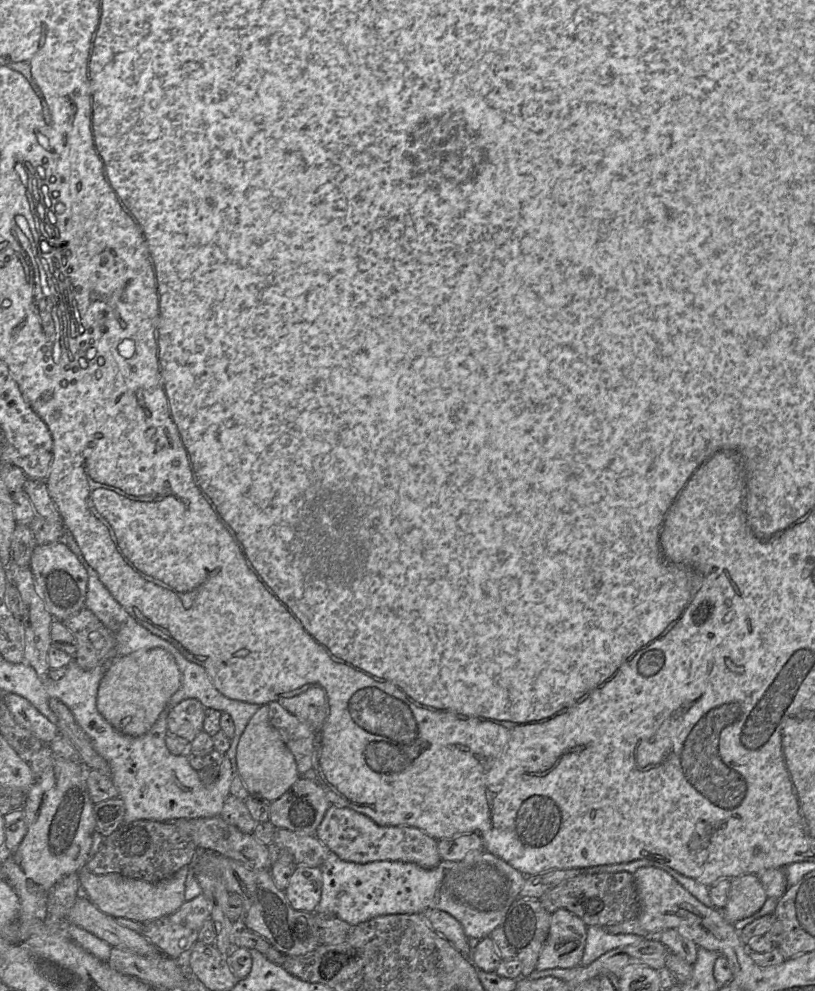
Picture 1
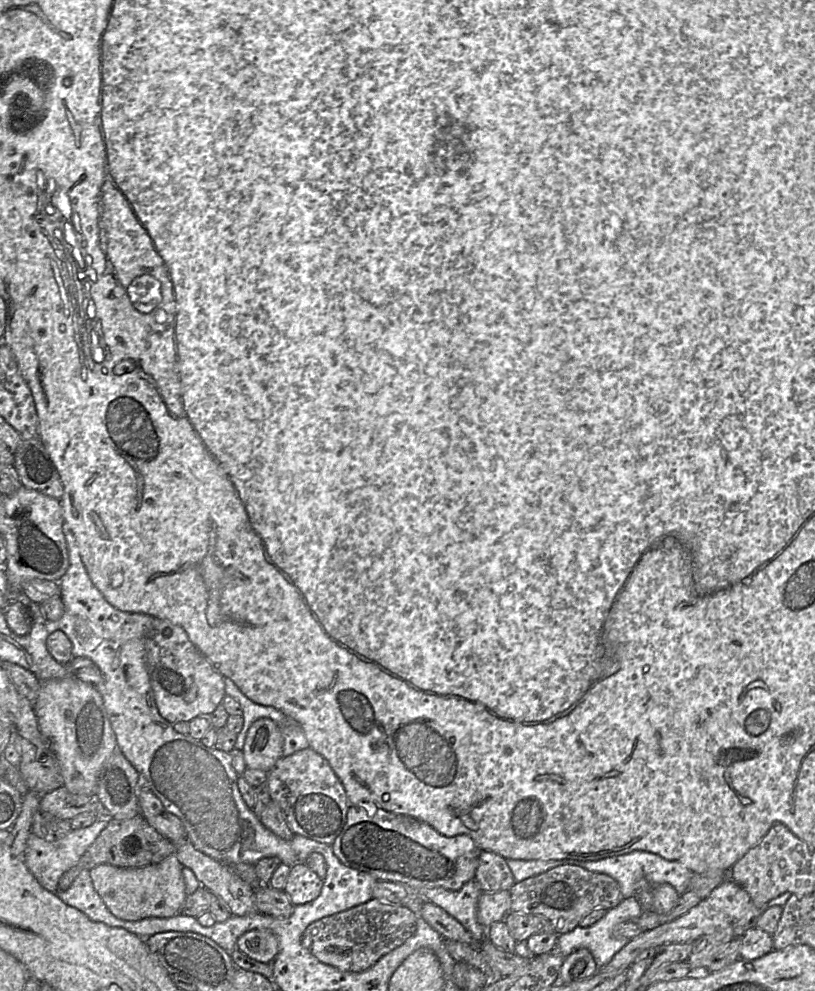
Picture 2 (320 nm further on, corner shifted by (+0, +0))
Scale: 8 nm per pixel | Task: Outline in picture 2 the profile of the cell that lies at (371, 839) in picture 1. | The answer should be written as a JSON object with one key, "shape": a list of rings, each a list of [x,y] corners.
{"shape":[[[356,805],[349,807],[345,826],[331,847],[341,863],[352,869],[366,872],[377,881],[401,883],[416,890],[442,888],[452,891],[460,890],[466,882],[475,878],[482,851],[466,834],[445,837],[427,823],[415,818],[383,809]]]}

